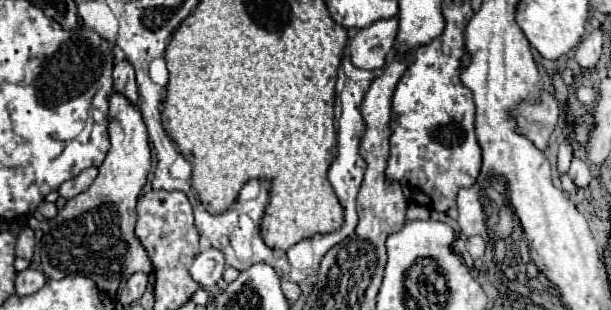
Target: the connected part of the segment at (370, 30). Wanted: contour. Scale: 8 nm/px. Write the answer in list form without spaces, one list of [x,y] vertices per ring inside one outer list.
[[[398,18],[378,20],[362,28],[350,42],[350,56],[356,68],[378,70],[384,66],[386,56],[392,52],[398,34]]]

